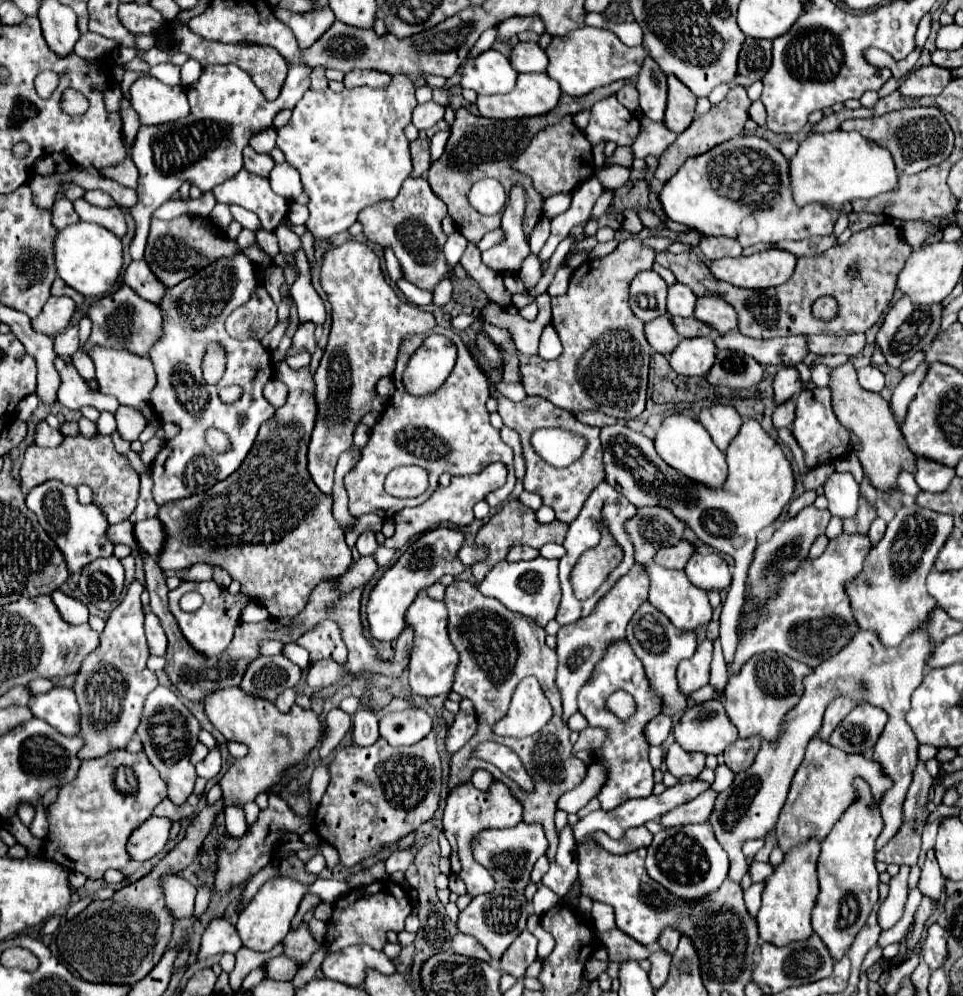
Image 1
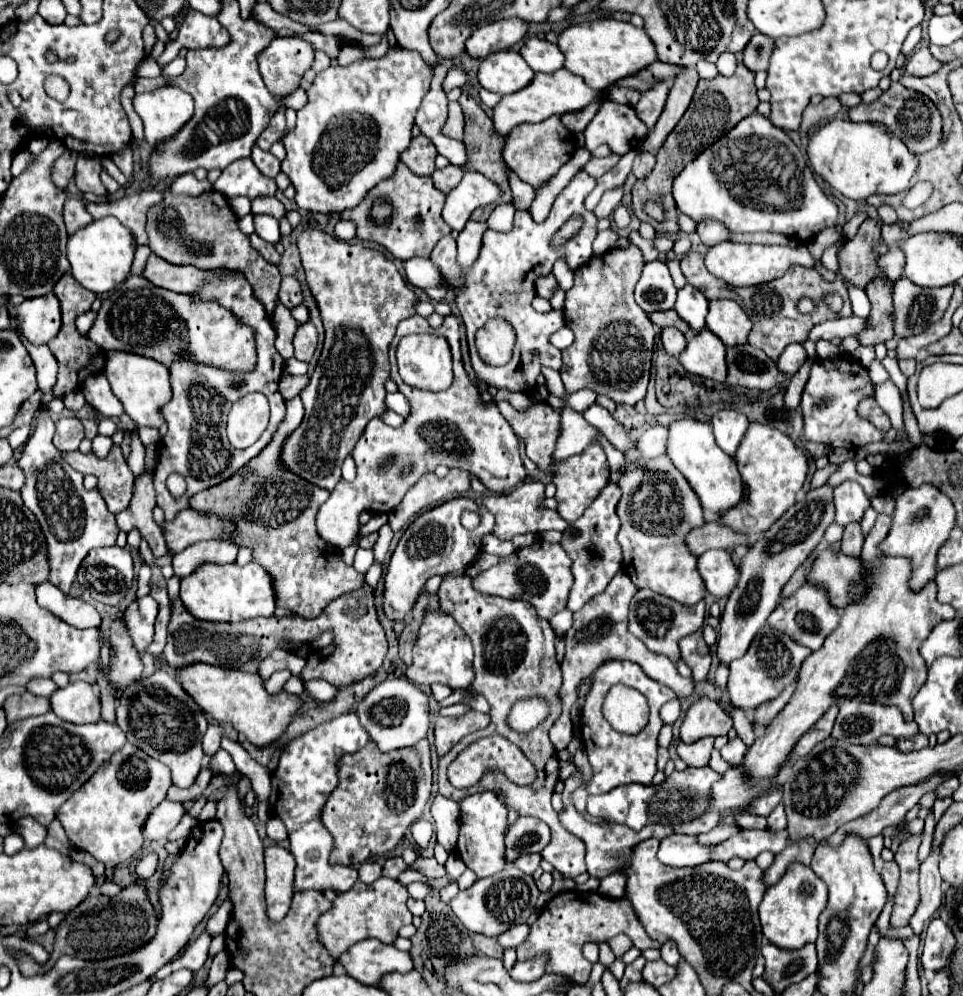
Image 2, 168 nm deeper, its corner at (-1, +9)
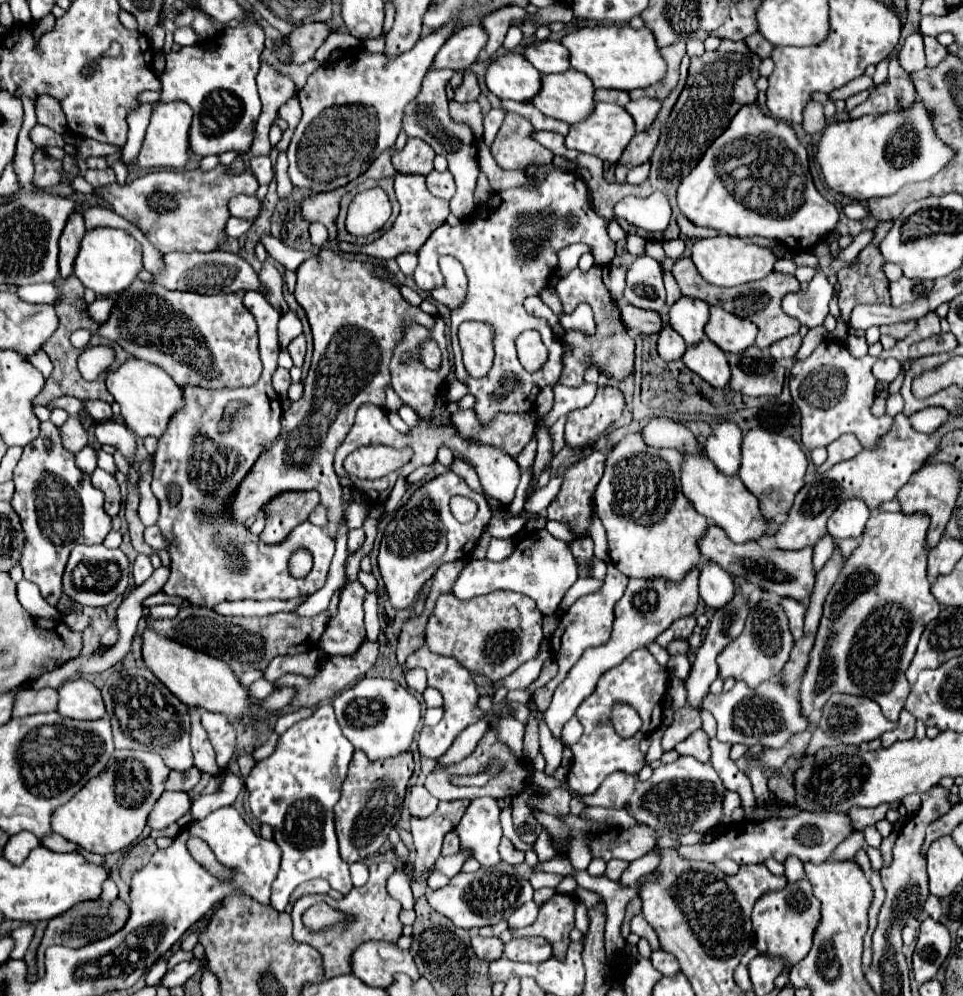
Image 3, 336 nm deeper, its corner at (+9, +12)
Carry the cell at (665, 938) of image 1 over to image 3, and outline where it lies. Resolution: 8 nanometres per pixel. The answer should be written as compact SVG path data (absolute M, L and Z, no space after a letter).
M659 949L659 951L655 951L655 953L651 955L651 963L653 963L653 967L655 967L657 971L661 971L665 977L673 977L673 975L677 975L677 971L679 971L677 959L675 959L671 953L663 951L663 949Z

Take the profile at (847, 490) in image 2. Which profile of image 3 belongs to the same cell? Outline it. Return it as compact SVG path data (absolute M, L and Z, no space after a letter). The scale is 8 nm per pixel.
M845 499L827 521L829 535L837 541L847 539L847 537L861 537L869 515L871 515L871 511L867 509L867 505L863 501Z

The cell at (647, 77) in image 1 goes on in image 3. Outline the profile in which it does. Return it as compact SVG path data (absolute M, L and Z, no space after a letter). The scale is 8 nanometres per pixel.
M639 99L639 101L629 101L625 109L631 113L637 125L637 133L651 129L651 123L655 123L659 111L661 111L661 101L657 99Z

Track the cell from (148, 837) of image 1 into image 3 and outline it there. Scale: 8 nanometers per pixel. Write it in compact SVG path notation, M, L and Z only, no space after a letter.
M165 791L149 815L149 825L153 829L167 829L171 823L177 823L177 819L181 819L189 807L191 799L187 793Z

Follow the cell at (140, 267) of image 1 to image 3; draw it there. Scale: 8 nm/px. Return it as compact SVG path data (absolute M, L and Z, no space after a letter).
M207 251L207 253L167 253L165 255L165 271L163 275L155 275L155 283L163 285L165 289L179 289L179 291L195 291L203 295L215 295L215 293L231 293L239 289L253 289L257 291L259 277L253 271L253 267L241 257L231 251Z

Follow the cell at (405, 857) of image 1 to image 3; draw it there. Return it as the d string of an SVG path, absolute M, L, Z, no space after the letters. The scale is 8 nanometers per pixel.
M353 863L351 865L351 879L355 887L361 887L367 881L367 865L365 863Z

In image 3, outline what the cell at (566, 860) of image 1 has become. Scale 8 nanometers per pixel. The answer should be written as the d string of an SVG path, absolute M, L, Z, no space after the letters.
M510 806L501 811L500 822L502 825L503 835L508 837L513 842L515 847L517 847L517 849L522 851L528 851L532 849L532 845L523 843L521 839L519 839L519 836L517 835L513 826Z

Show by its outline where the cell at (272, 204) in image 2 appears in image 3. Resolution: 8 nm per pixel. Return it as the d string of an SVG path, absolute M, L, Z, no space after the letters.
M219 165L211 171L201 171L201 169L193 169L193 171L157 171L157 173L149 173L145 177L135 179L129 185L107 185L107 187L99 187L95 191L97 197L103 197L107 203L111 203L111 207L115 209L117 215L121 215L123 219L131 221L133 225L137 225L145 237L161 251L161 253L171 253L171 251L215 251L219 241L225 239L223 235L223 227L229 219L229 211L227 211L227 203L233 195L251 195L255 197L259 183L255 179L255 175L251 171L245 171L243 175L227 175L227 165Z

